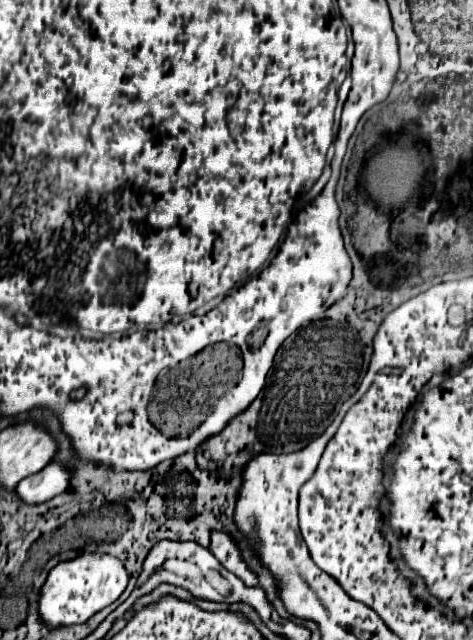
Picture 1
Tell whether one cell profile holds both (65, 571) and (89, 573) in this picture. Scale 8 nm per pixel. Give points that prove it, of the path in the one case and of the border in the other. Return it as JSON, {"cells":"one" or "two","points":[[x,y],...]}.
{"cells":"one","points":[[65,573],[72,583],[79,576]]}

